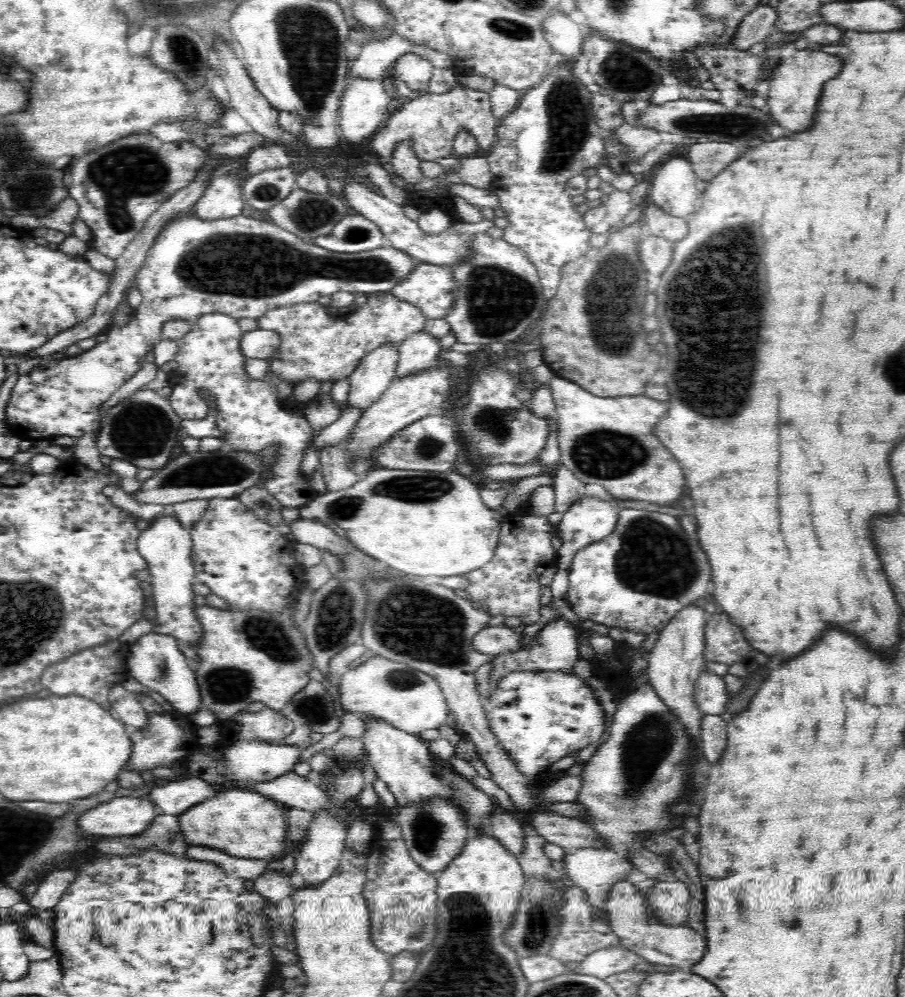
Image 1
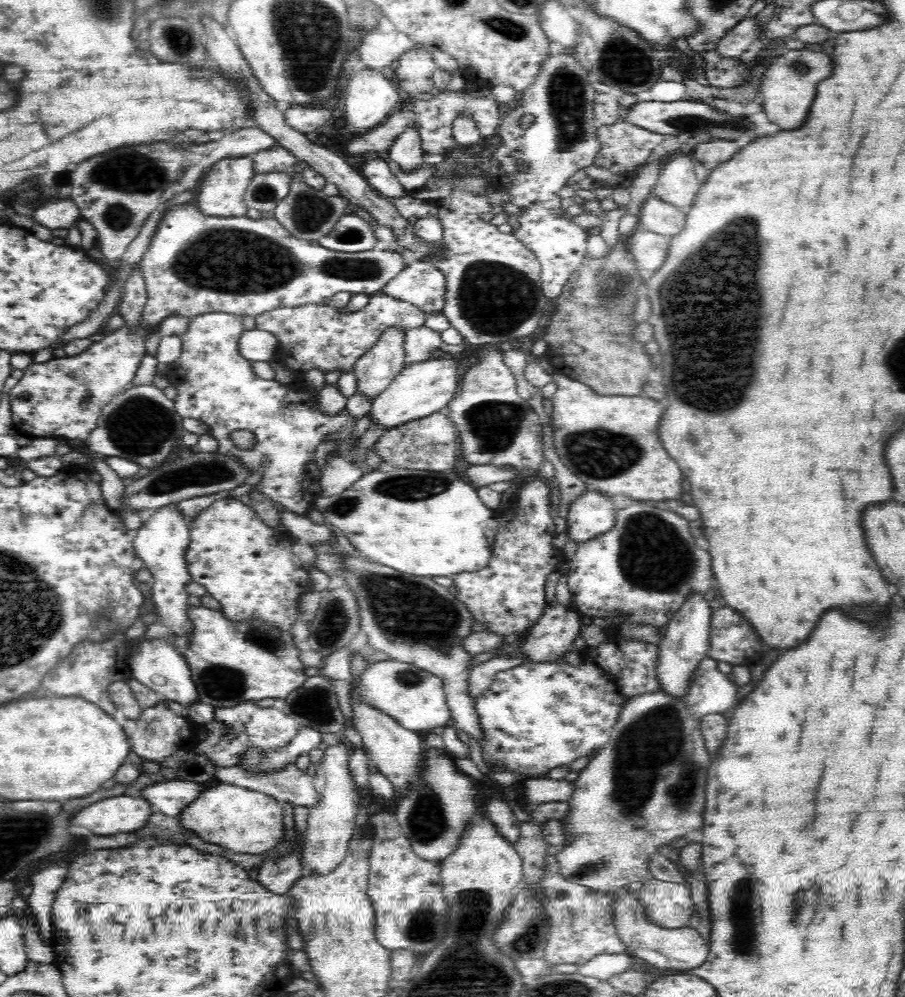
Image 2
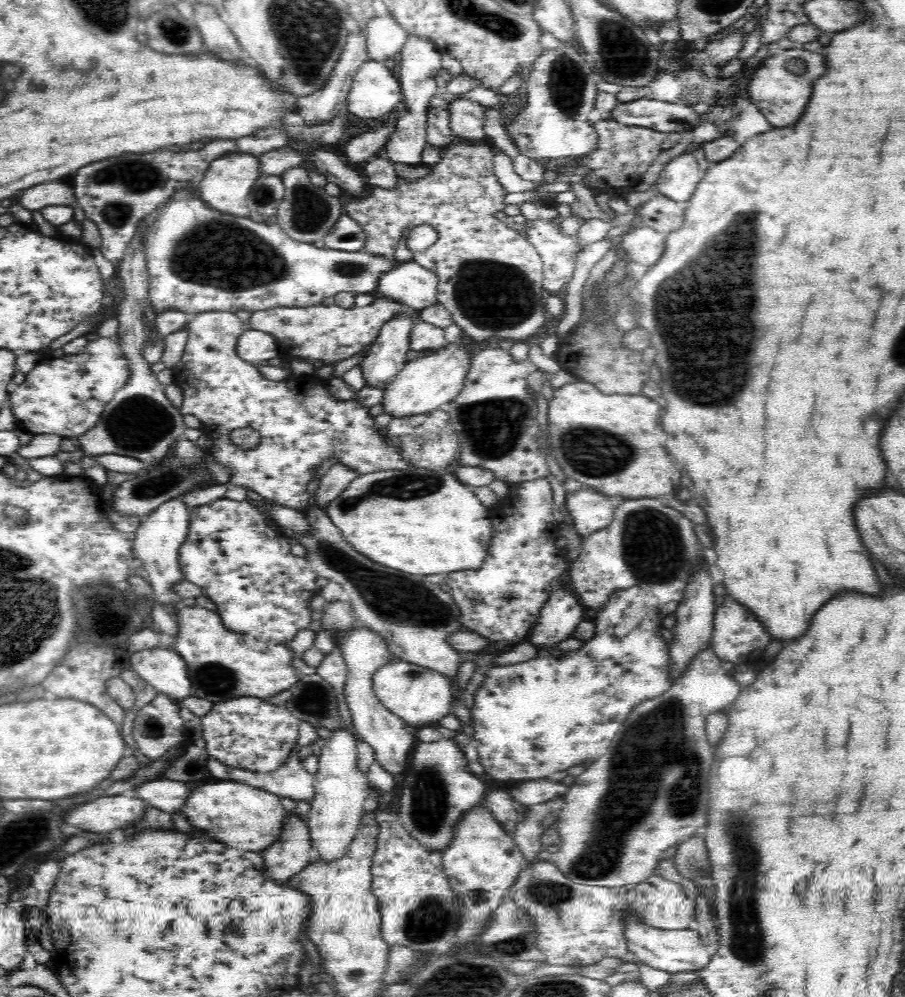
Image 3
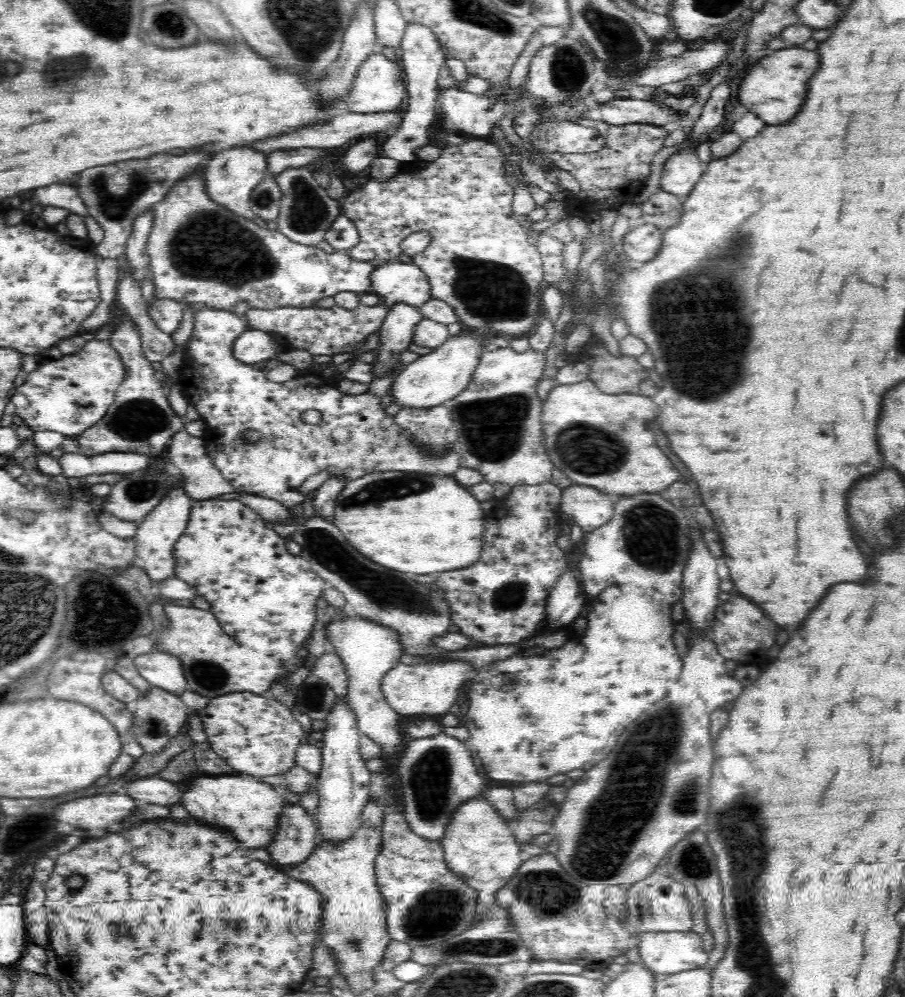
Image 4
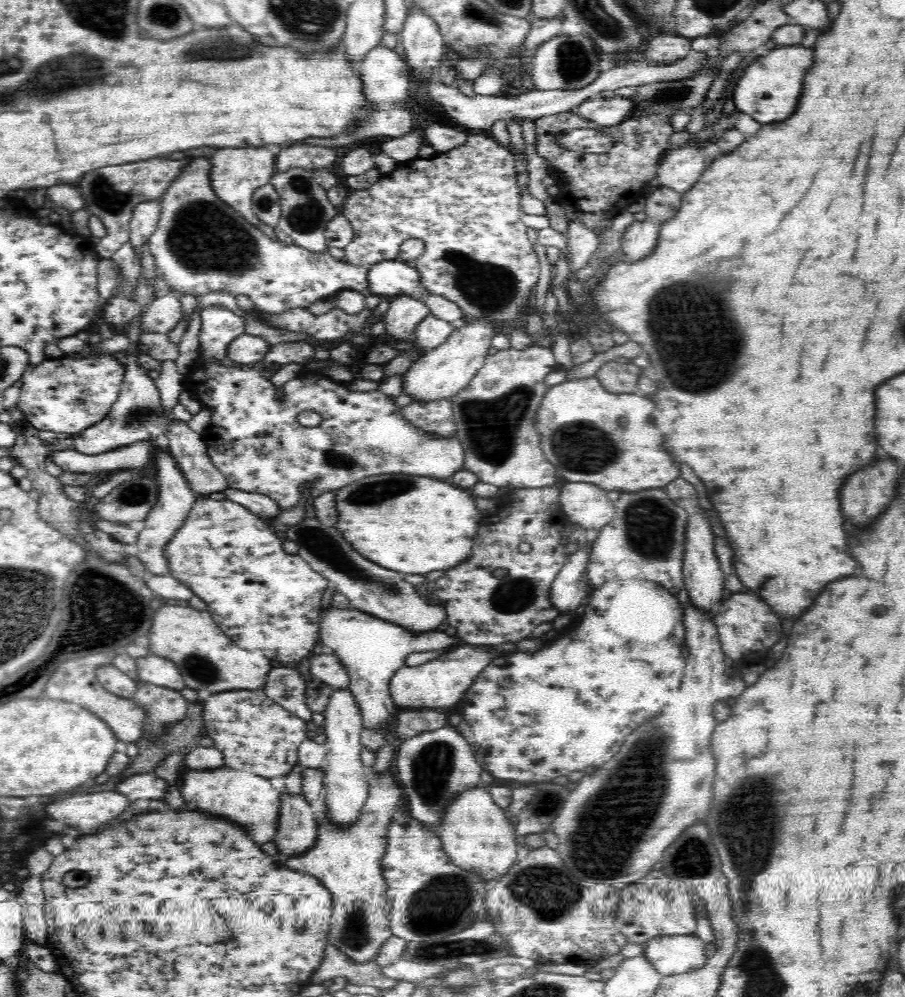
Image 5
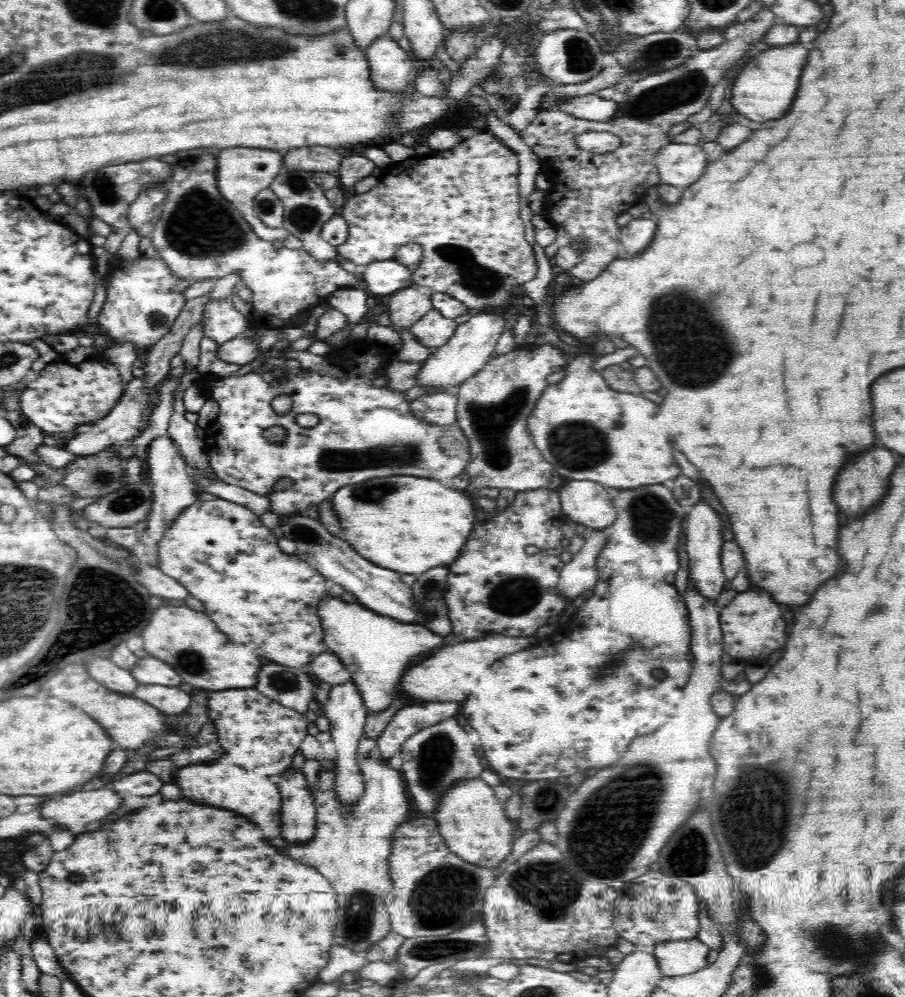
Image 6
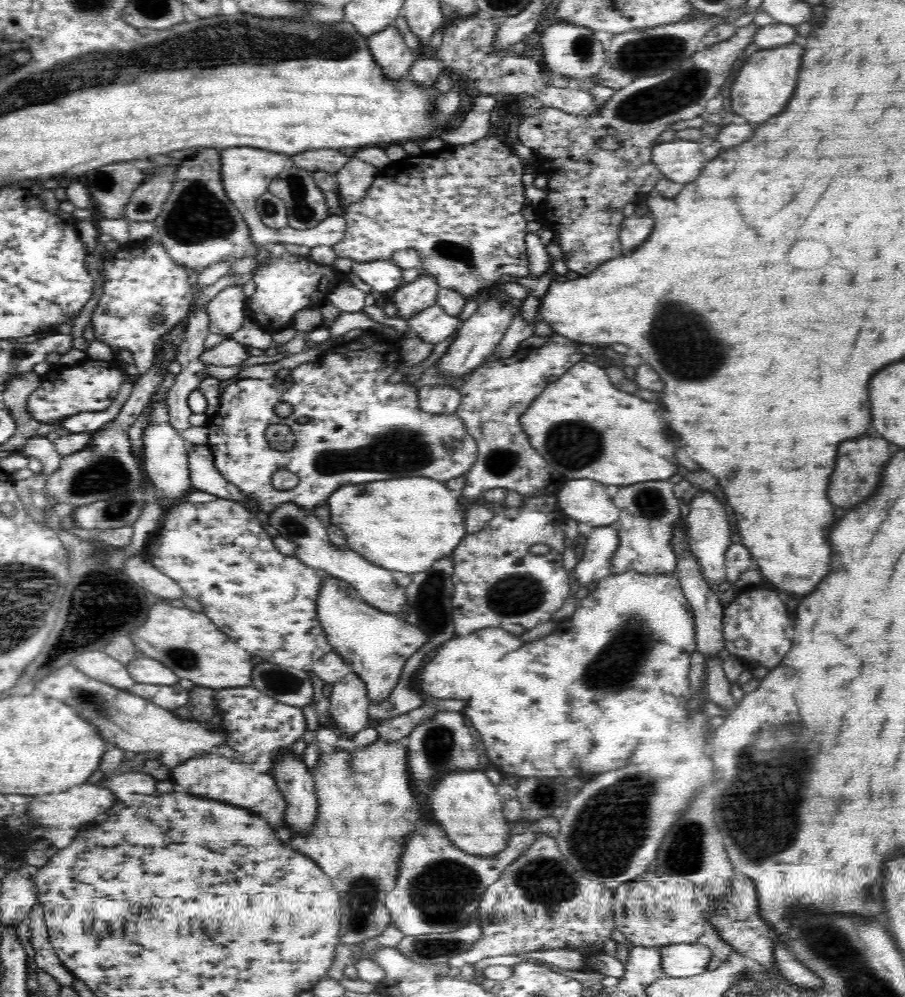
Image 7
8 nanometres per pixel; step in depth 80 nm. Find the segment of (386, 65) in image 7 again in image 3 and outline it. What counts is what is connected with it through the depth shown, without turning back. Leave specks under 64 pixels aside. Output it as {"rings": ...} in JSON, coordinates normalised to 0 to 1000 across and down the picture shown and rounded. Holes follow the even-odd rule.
{"rings":[[[408,58],[391,75],[381,106],[387,114],[398,120],[425,120],[435,116],[445,106],[445,94],[438,70]]]}

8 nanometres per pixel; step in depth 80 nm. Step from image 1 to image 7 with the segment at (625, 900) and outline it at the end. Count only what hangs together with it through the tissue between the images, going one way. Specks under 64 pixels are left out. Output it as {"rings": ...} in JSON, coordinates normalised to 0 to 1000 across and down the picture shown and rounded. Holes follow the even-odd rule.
{"rings":[[[772,946],[741,947],[729,950],[731,971],[736,979],[745,981],[769,979],[782,973],[787,954]]]}

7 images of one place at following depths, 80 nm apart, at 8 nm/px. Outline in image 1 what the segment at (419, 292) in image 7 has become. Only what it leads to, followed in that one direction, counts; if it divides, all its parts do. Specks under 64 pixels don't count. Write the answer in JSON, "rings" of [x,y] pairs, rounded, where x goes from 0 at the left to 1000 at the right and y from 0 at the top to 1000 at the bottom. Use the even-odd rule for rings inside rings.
{"rings":[[[433,344],[420,346],[408,353],[387,375],[386,394],[380,408],[391,407],[404,411],[415,403],[438,379],[438,367],[442,361],[440,348]]]}

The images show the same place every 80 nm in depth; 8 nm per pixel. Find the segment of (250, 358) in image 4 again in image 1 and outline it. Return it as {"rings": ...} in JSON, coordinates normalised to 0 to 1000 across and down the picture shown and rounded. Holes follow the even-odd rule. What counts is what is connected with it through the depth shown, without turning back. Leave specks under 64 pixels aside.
{"rings":[[[290,328],[269,334],[265,349],[271,358],[294,360],[309,349],[310,339],[304,332]]]}

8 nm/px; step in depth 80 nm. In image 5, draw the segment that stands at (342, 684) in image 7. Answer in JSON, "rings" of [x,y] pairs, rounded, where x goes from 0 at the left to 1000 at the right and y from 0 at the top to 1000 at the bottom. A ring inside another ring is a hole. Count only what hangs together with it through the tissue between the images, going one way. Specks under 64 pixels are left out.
{"rings":[[[370,692],[365,698],[365,704],[360,708],[359,737],[362,768],[358,780],[358,800],[361,806],[360,819],[371,825],[373,829],[387,828],[397,821],[398,813],[404,804],[408,795],[408,780],[411,779],[398,761],[400,752],[399,734],[402,732],[402,723],[398,717],[398,710],[385,692]]]}

